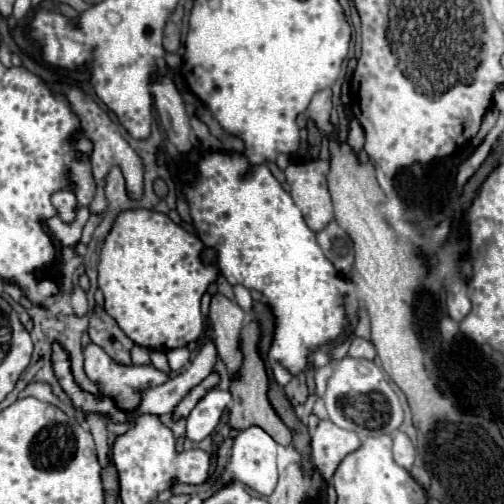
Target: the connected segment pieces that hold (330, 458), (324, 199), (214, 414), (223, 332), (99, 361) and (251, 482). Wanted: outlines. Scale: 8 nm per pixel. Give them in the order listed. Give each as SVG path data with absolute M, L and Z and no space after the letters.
M322 419L312 433L312 463L324 481L330 481L338 463L360 447L354 431L344 431L332 421Z
M328 161L310 163L290 163L286 169L286 179L290 183L290 195L296 207L302 211L306 225L312 231L320 231L334 217L332 201L326 187Z
M222 389L208 391L186 419L186 437L196 443L208 437L218 425L220 415L230 403L230 399L232 399L230 391L222 391Z
M218 293L210 303L210 321L218 357L226 365L230 379L236 379L236 371L240 371L240 329L244 311Z
M88 343L88 347L84 349L84 371L86 371L86 375L94 381L94 383L98 383L98 387L102 389L102 393L104 395L108 395L108 397L112 397L114 401L116 401L116 405L120 407L120 409L126 409L126 411L132 411L132 409L136 409L138 407L138 403L140 403L140 393L144 391L144 389L148 389L151 387L159 386L168 381L168 375L164 375L162 371L158 371L158 369L154 369L152 365L148 365L148 367L136 367L136 365L132 365L132 367L124 367L124 365L116 365L98 345L94 345L94 343Z
M248 427L244 431L240 431L234 439L234 447L232 447L232 455L230 455L230 463L228 469L222 475L222 483L228 483L232 479L248 485L250 489L258 491L260 495L268 497L278 481L278 471L276 471L276 447L278 443L262 429L262 427Z

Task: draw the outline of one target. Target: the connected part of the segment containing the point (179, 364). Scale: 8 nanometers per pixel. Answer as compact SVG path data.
M180 347L180 349L172 349L166 352L168 364L173 372L179 372L185 368L190 362L190 351L186 347Z

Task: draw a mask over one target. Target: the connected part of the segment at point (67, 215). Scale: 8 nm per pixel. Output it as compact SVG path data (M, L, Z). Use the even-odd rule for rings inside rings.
M60 189L52 195L52 205L58 213L58 217L64 221L64 223L72 223L76 219L76 207L78 207L78 201L76 201L76 195L68 189Z

